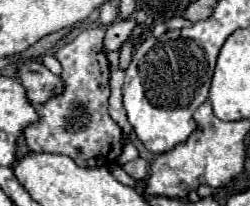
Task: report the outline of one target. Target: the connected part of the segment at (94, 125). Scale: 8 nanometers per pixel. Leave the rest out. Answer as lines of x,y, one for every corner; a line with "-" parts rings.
105,27
85,29
73,43
55,51
61,63
65,89
37,107
37,121
27,125
23,135
31,151
63,153
81,167
109,167
123,151
123,131
107,113
109,99
109,61
103,53

